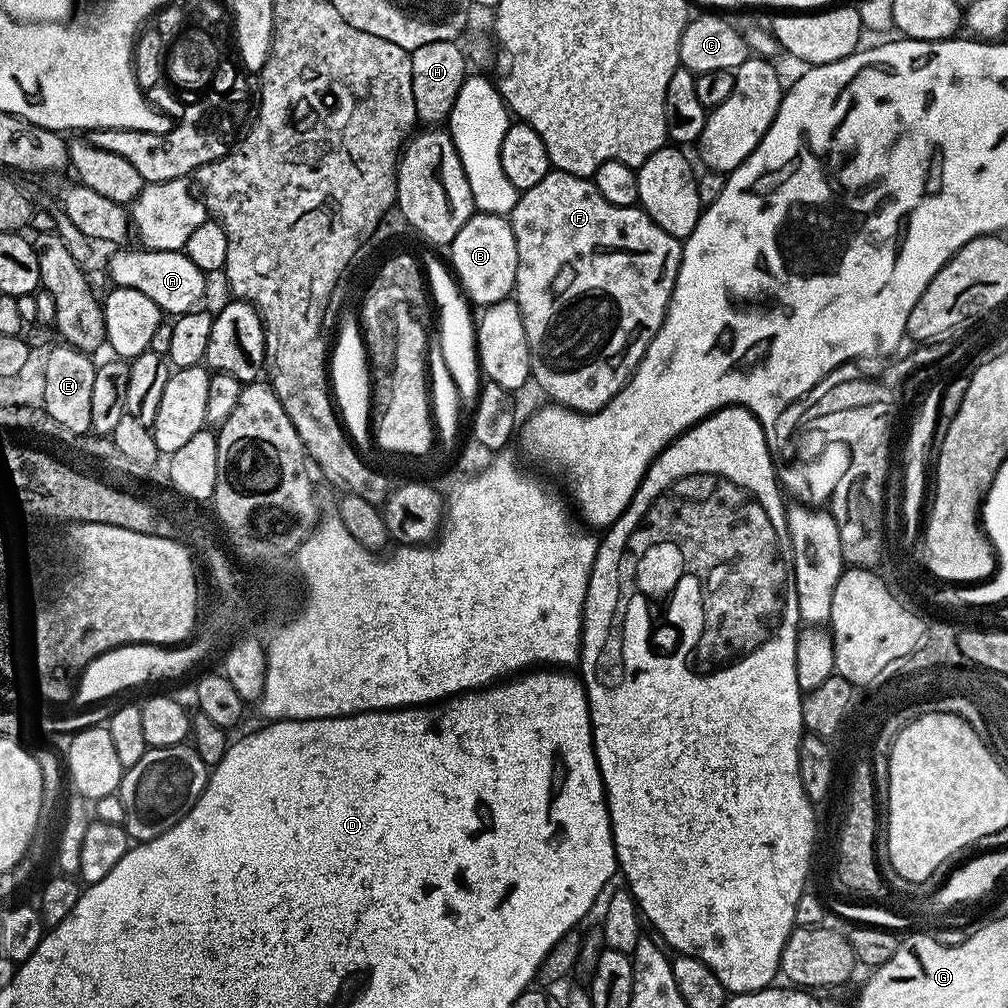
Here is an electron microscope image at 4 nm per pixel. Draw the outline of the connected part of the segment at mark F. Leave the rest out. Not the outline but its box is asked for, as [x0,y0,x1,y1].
[510,170,681,414]

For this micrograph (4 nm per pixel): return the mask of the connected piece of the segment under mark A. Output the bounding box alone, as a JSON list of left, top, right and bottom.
[108,250,205,314]

